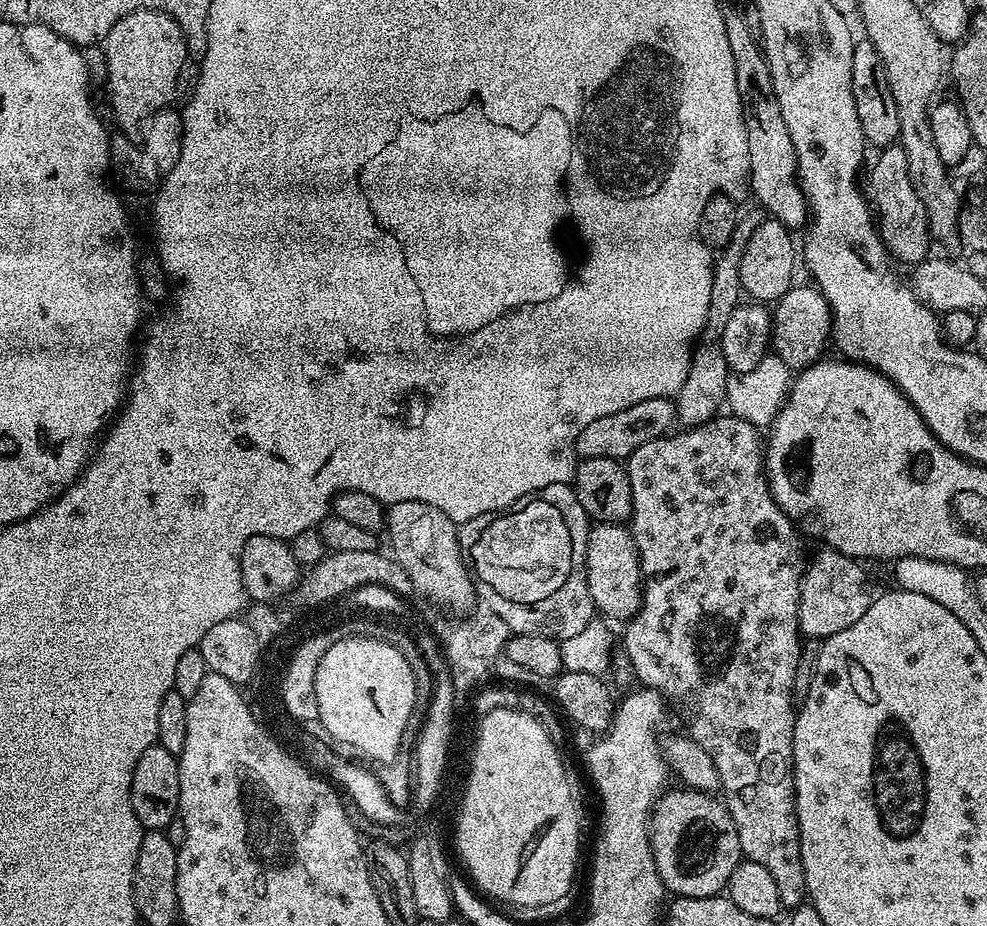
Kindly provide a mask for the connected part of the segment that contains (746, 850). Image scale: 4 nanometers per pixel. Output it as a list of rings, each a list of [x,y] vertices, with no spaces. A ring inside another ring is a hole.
[[[721,414],[716,419],[706,422],[700,428],[689,428],[675,434],[667,436],[659,436],[654,442],[646,442],[646,446],[638,446],[638,450],[634,450],[634,454],[630,454],[626,461],[628,469],[628,477],[630,478],[630,490],[632,491],[632,518],[630,521],[630,531],[636,549],[640,555],[640,574],[642,577],[642,587],[644,596],[640,600],[640,609],[636,612],[631,620],[623,625],[624,628],[624,651],[631,675],[635,677],[641,685],[647,686],[653,692],[659,692],[664,697],[669,705],[676,707],[678,715],[684,719],[684,724],[688,727],[687,735],[694,742],[698,742],[698,746],[702,746],[702,750],[706,750],[706,754],[710,754],[710,762],[714,762],[714,770],[718,770],[718,778],[720,779],[719,791],[724,792],[722,795],[723,803],[728,810],[728,816],[734,822],[734,826],[738,830],[738,842],[740,843],[740,851],[745,857],[754,862],[758,862],[758,866],[766,866],[766,870],[770,870],[770,874],[774,878],[774,882],[778,885],[778,898],[781,905],[785,909],[791,910],[799,908],[805,903],[808,891],[806,890],[806,874],[802,870],[802,850],[800,849],[800,831],[798,830],[798,814],[796,813],[796,787],[794,786],[794,774],[792,773],[792,743],[794,742],[794,726],[796,725],[797,705],[792,699],[792,687],[794,686],[794,670],[798,670],[798,658],[800,657],[800,645],[802,643],[802,633],[800,630],[800,619],[798,618],[798,606],[800,605],[800,582],[804,578],[804,570],[806,567],[806,556],[800,553],[800,540],[802,541],[801,533],[798,531],[792,520],[780,507],[778,502],[774,502],[772,491],[768,488],[768,477],[764,470],[764,448],[762,447],[762,436],[758,433],[757,425],[746,422],[742,418],[731,414]]]

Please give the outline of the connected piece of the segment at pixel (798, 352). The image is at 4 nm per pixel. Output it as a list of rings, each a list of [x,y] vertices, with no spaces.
[[[794,286],[782,299],[775,301],[772,312],[771,351],[781,360],[788,370],[803,370],[816,363],[825,355],[824,347],[829,347],[832,334],[832,307],[815,286],[800,288]]]

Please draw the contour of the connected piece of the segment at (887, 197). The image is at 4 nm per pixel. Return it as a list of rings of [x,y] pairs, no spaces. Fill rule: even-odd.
[[[889,146],[879,149],[877,156],[880,157],[873,162],[872,169],[868,172],[868,188],[866,184],[866,195],[870,201],[871,207],[874,209],[875,215],[878,217],[880,238],[883,240],[887,255],[891,257],[891,259],[893,256],[894,259],[901,260],[904,264],[915,266],[929,255],[928,244],[930,245],[930,233],[928,230],[926,210],[922,206],[922,202],[910,182],[910,174],[906,166],[906,154],[904,153],[904,149],[899,146]]]

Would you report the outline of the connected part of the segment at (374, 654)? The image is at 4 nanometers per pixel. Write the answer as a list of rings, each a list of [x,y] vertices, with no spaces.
[[[333,639],[330,650],[326,650],[326,654],[322,658],[322,662],[318,662],[318,674],[314,682],[314,690],[318,698],[318,714],[319,722],[329,732],[333,741],[341,740],[344,744],[349,744],[352,748],[357,748],[360,752],[365,752],[368,756],[373,756],[376,760],[384,760],[383,762],[391,762],[399,753],[401,734],[398,732],[398,726],[403,726],[407,722],[410,712],[415,710],[415,702],[412,701],[412,676],[406,675],[404,668],[404,660],[396,657],[396,652],[390,651],[390,646],[385,644],[376,644],[375,642],[350,642],[345,644],[342,640]]]

